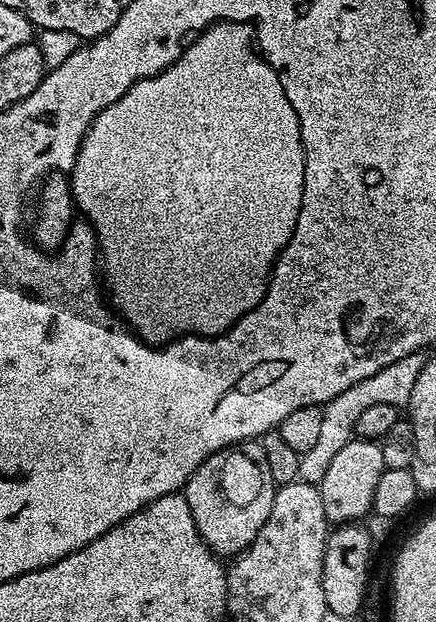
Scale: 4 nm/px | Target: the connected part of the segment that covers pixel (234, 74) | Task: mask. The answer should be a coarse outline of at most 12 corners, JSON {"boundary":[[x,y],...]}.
{"boundary":[[218,21],[70,170],[111,308],[163,347],[268,290],[298,115]]}

